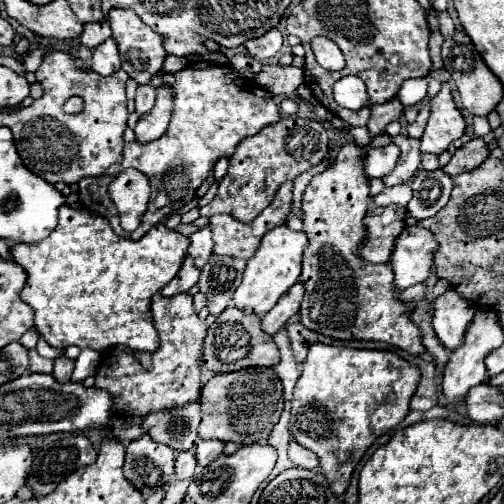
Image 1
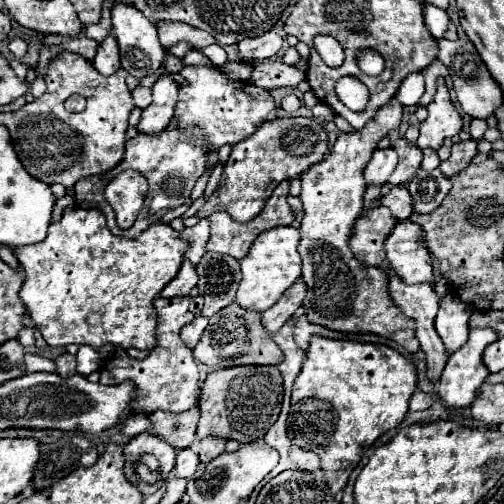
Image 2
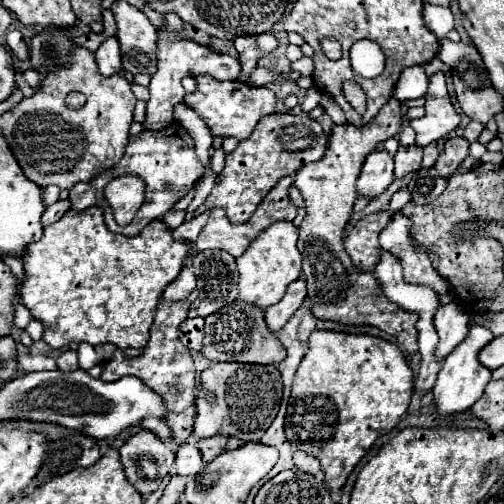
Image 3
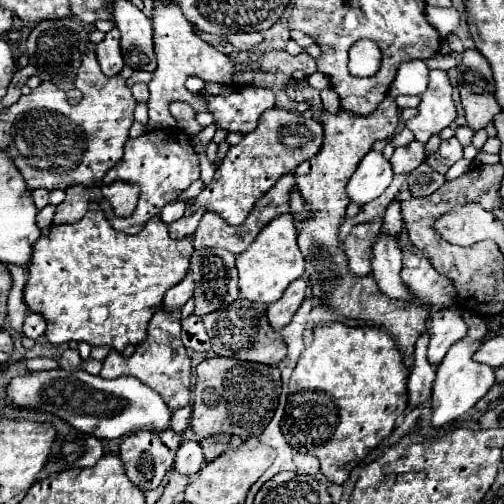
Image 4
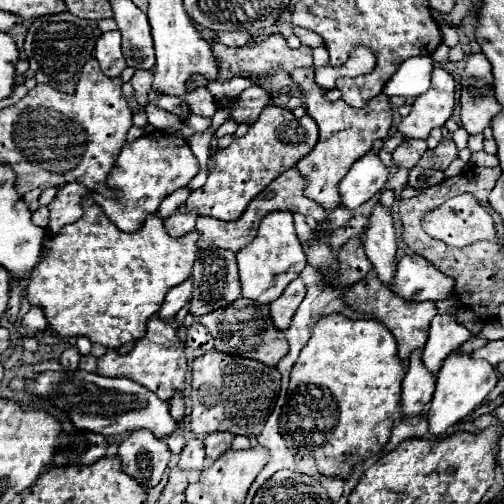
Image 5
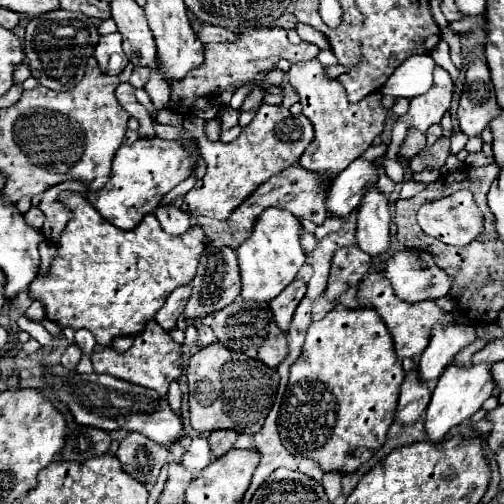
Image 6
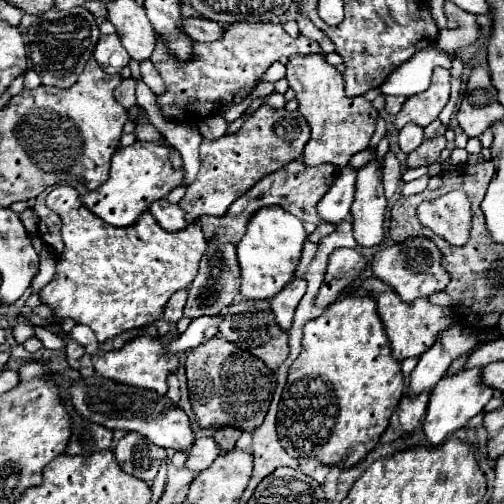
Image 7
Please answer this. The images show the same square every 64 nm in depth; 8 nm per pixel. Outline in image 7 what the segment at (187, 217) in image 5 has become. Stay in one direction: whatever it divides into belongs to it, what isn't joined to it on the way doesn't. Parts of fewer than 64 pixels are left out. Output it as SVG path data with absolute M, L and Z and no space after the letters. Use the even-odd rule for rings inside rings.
M156 200L156 204L152 204L150 208L150 214L160 222L160 226L166 232L178 232L188 226L184 212L176 204L170 204L168 200Z

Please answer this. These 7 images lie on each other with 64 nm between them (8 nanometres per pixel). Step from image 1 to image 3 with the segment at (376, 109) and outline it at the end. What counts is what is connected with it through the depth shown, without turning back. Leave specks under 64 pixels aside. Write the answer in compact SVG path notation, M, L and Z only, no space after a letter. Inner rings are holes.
M396 98L388 100L378 112L374 120L368 124L356 128L352 124L346 126L334 126L334 132L330 136L326 154L316 164L306 164L296 172L294 184L302 192L306 216L298 228L298 250L302 254L302 272L306 276L308 284L308 300L310 300L310 312L318 320L334 320L348 326L376 326L382 332L394 336L410 354L418 350L416 342L416 328L414 322L388 322L388 312L380 312L370 302L370 290L364 286L378 284L372 272L358 272L352 266L352 260L344 248L344 228L350 222L354 202L358 200L356 192L356 180L360 178L362 164L366 156L378 146L378 142L384 142L400 132L402 126L402 110L400 102Z

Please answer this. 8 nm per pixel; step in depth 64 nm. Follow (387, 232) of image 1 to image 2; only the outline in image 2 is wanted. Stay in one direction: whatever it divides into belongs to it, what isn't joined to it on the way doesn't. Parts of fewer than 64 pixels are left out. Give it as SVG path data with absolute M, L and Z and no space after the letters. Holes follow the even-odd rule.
M374 206L364 210L364 214L356 220L354 234L352 234L352 252L354 256L364 262L378 266L384 262L384 240L392 232L394 224L398 222L396 216L392 216L390 208L386 206Z

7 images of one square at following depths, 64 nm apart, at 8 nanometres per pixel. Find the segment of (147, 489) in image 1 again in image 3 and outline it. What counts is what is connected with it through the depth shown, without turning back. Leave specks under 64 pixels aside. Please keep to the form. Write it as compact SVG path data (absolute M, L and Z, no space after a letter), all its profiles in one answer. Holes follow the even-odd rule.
M140 430L120 448L126 478L144 496L152 494L174 464L174 446L164 444L154 432Z

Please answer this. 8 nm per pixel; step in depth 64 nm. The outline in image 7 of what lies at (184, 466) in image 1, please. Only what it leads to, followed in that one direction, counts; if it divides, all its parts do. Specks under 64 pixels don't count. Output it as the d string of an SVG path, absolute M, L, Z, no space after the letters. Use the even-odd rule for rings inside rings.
M196 438L188 452L186 468L194 470L194 472L202 472L216 460L218 454L220 454L220 450L216 450L216 442L212 438Z

